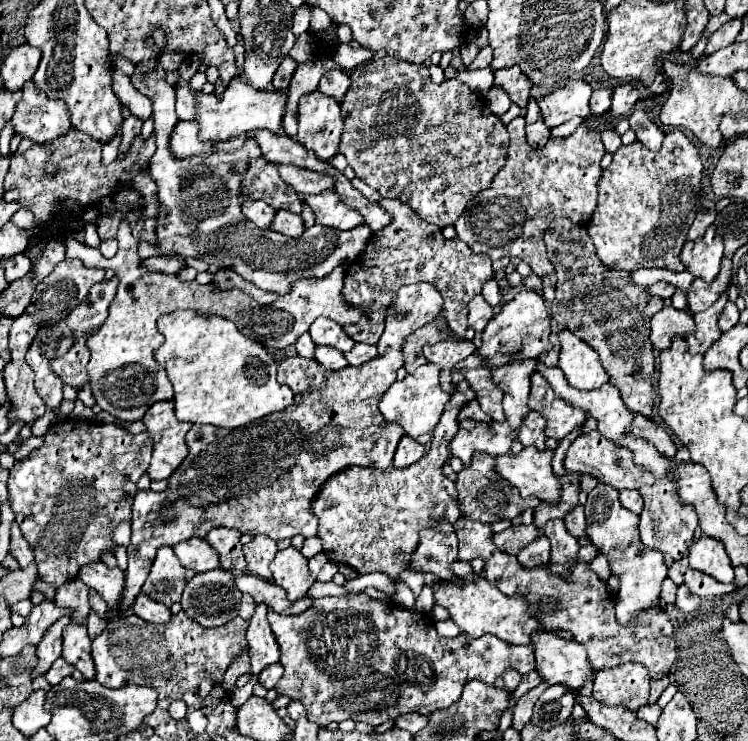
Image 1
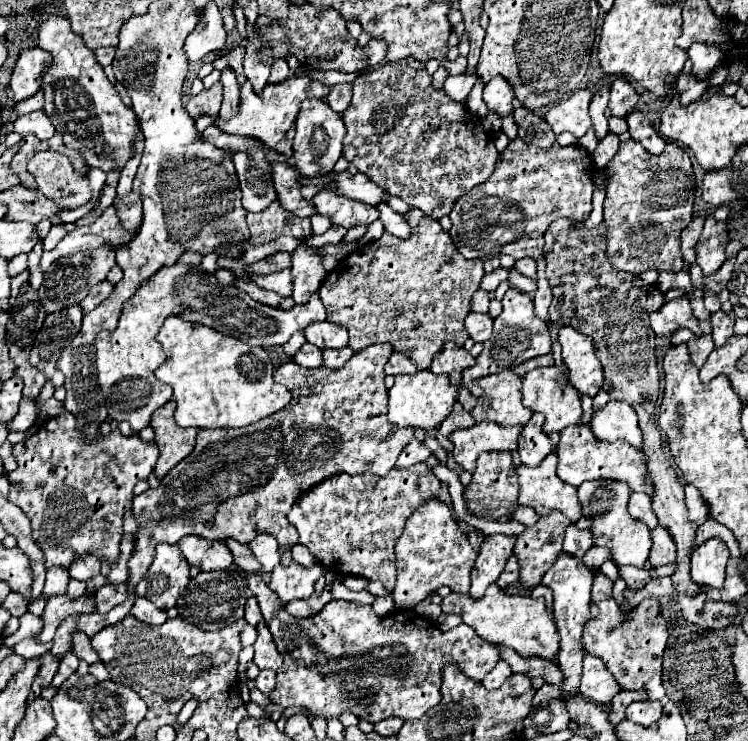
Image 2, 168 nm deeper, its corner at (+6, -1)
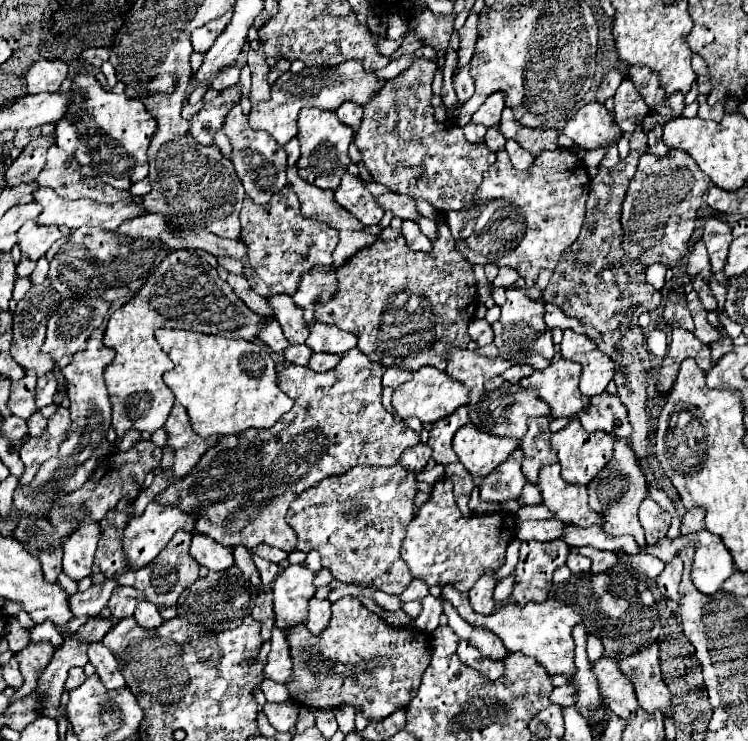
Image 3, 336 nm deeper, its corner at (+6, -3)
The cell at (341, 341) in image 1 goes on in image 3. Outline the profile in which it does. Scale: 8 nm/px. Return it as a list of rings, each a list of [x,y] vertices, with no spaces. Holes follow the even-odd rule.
[[[314,323],[310,329],[310,337],[306,339],[306,345],[312,347],[312,351],[316,351],[316,353],[342,355],[348,349],[356,347],[356,337],[352,333],[338,329],[336,325]]]

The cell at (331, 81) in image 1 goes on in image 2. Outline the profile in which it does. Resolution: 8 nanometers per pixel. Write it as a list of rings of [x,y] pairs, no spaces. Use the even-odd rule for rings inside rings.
[[[332,85],[330,93],[326,95],[326,101],[332,107],[332,111],[342,113],[350,105],[350,95],[352,95],[350,85]]]

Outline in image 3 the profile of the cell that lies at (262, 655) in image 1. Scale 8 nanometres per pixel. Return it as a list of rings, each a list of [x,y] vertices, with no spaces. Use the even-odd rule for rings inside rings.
[[[274,627],[272,631],[272,649],[268,653],[268,663],[264,667],[268,679],[276,683],[286,683],[292,679],[292,659],[290,659],[290,645],[286,639],[286,631]]]

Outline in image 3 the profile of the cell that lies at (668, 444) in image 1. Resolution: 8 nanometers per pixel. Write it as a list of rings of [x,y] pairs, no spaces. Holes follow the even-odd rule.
[[[600,393],[590,397],[590,403],[576,415],[584,429],[588,431],[606,431],[618,439],[626,439],[632,433],[632,425],[628,423],[626,405],[610,393]]]

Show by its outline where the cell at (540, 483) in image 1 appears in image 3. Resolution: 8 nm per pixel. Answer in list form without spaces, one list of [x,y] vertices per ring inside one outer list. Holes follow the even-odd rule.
[[[548,465],[542,469],[538,479],[538,489],[542,491],[544,505],[558,515],[560,521],[576,527],[604,525],[604,515],[596,513],[588,505],[586,485],[570,485],[560,477],[560,465]]]

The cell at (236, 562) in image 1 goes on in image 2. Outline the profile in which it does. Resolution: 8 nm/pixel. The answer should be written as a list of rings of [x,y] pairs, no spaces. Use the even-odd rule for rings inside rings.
[[[224,539],[224,543],[230,549],[232,559],[234,559],[234,565],[240,571],[246,571],[246,573],[258,573],[260,571],[254,555],[248,551],[248,545],[242,545],[242,543],[234,541],[234,539]]]

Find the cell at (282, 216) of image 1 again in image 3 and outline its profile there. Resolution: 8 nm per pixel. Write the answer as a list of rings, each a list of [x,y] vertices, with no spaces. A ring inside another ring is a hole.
[[[288,185],[278,191],[266,205],[258,205],[250,197],[244,197],[240,223],[240,239],[248,247],[244,277],[248,279],[252,291],[262,297],[274,297],[280,293],[294,295],[306,271],[314,267],[330,269],[334,265],[332,251],[338,245],[338,231],[322,221],[302,217],[300,201]]]

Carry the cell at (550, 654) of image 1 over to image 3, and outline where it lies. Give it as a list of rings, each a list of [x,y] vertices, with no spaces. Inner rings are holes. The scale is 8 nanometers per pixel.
[[[602,657],[592,665],[592,671],[600,683],[600,693],[610,709],[622,719],[636,717],[638,701],[634,685],[624,673],[620,673],[618,663],[614,659]]]

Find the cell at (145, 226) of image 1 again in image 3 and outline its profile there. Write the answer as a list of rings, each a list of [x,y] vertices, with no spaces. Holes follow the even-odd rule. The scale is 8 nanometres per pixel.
[[[56,145],[50,147],[46,167],[42,169],[36,181],[42,187],[54,189],[60,197],[70,199],[88,197],[98,203],[114,203],[132,197],[128,191],[118,191],[104,183],[100,177],[92,173],[90,167],[80,165],[72,155],[68,155]]]

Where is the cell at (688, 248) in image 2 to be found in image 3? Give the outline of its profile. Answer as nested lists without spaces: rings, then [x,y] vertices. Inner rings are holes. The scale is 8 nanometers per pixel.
[[[698,241],[688,257],[688,265],[686,265],[686,273],[690,277],[702,277],[706,281],[712,279],[712,269],[710,269],[710,259],[706,253],[706,247],[702,241]]]

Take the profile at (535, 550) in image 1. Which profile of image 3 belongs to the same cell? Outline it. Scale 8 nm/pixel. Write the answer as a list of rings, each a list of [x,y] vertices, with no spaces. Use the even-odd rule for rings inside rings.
[[[508,575],[508,577],[502,579],[502,581],[498,581],[498,583],[496,583],[496,591],[494,591],[494,601],[496,601],[498,605],[506,603],[506,599],[510,599],[512,587],[514,587],[514,577],[512,577],[512,575]]]

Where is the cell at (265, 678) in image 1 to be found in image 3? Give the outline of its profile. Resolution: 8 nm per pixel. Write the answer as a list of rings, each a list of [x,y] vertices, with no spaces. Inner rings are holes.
[[[268,679],[262,681],[262,693],[266,695],[266,699],[270,703],[286,703],[286,701],[290,701],[288,689],[284,685],[274,683],[274,681],[268,681]]]

